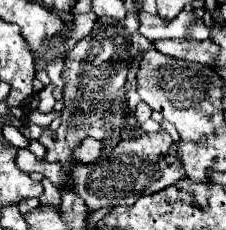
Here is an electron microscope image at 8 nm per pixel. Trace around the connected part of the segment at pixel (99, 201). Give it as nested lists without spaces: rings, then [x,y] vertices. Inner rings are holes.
[[[166,130],[156,132],[156,134],[144,134],[138,140],[122,140],[118,142],[112,150],[104,152],[100,160],[96,160],[94,168],[88,164],[76,164],[70,172],[68,178],[64,178],[64,170],[60,164],[50,164],[50,162],[40,162],[30,150],[18,150],[16,164],[24,172],[40,172],[44,174],[52,184],[58,188],[70,188],[78,196],[84,198],[86,206],[90,210],[100,210],[100,208],[114,208],[114,206],[132,206],[140,196],[160,192],[180,180],[184,180],[186,172],[184,166],[176,156],[170,156],[168,150],[172,146],[172,138]]]

